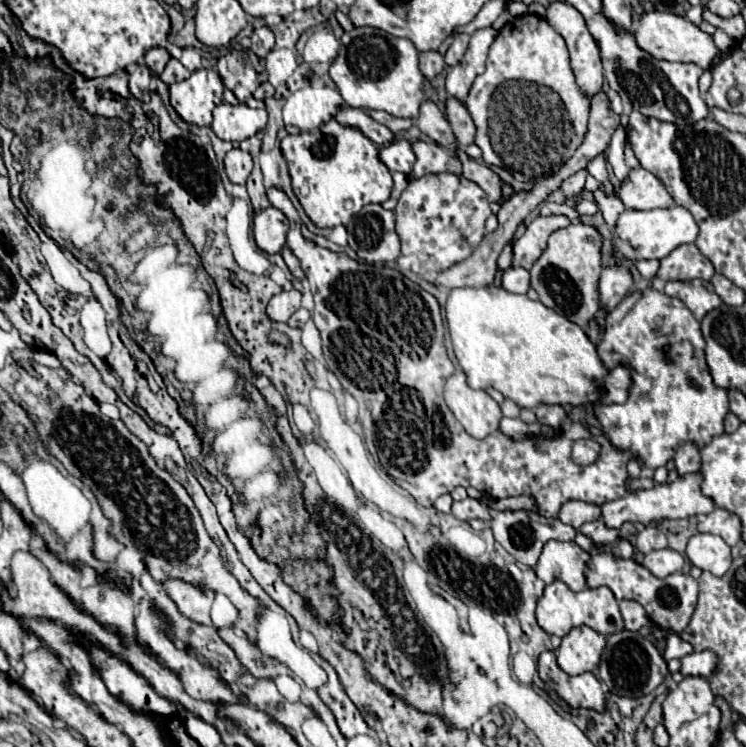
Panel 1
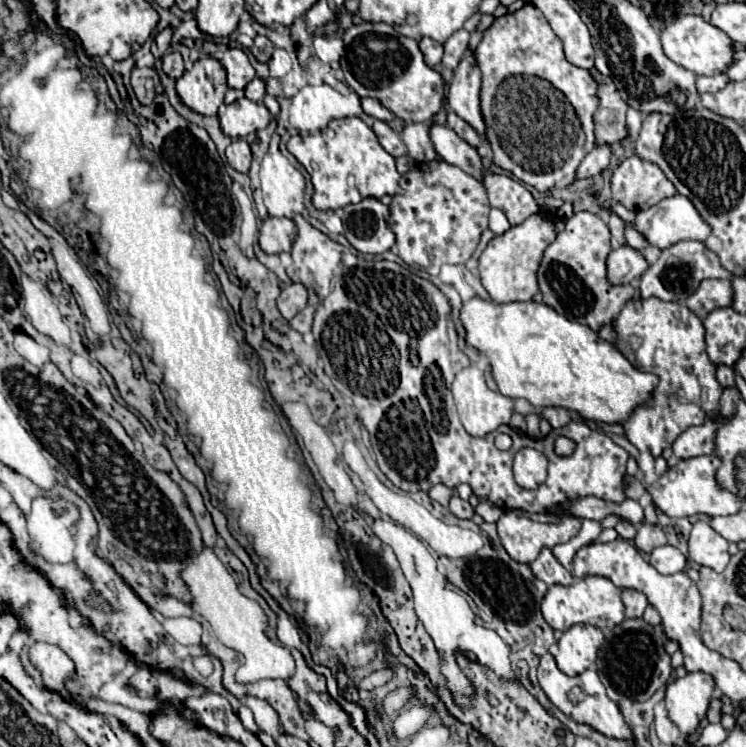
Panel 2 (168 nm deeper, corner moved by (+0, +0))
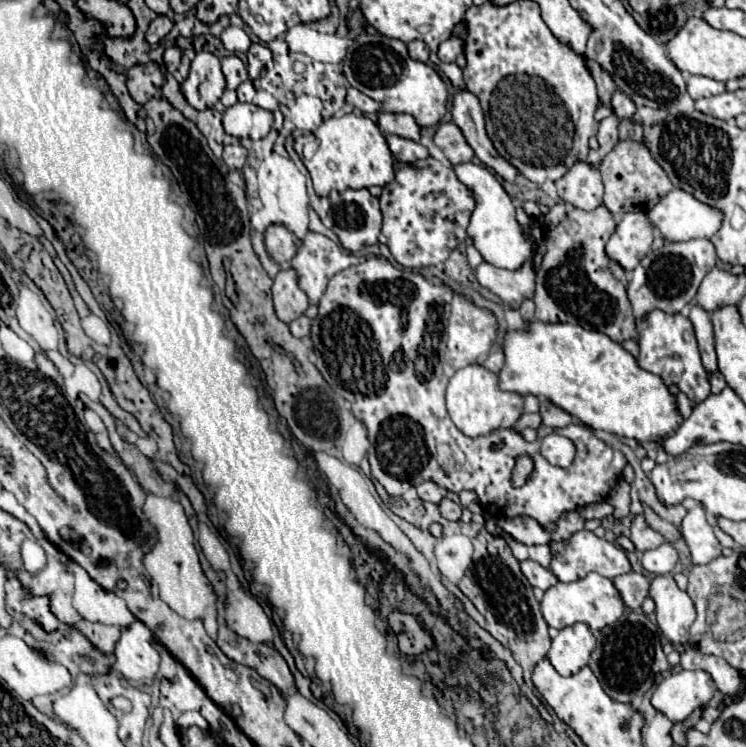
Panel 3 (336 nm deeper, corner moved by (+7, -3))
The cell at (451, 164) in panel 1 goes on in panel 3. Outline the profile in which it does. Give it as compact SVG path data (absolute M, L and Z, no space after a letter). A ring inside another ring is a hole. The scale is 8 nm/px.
M381 112L379 114L379 128L389 132L389 134L397 134L401 138L407 138L407 140L415 140L415 142L421 140L421 134L419 134L421 128L407 114L387 114L387 112Z

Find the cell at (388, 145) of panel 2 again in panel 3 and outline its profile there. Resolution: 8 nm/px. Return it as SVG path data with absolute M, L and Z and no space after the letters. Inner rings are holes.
M385 134L385 140L389 144L389 150L393 154L393 158L397 162L415 162L415 160L421 160L421 158L427 158L429 152L425 146L413 142L413 140L405 140L405 138L399 138L395 134Z

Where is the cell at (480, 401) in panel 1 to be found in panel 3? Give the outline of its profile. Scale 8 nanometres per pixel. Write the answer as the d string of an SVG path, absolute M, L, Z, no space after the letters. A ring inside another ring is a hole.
M471 364L455 372L447 386L447 410L453 424L465 436L483 436L497 428L511 428L523 412L523 396L513 392L501 392L497 386L497 374L485 370L479 364Z

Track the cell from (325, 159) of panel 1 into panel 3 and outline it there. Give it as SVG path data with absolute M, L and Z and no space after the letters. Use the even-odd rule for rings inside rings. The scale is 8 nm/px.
M355 114L329 118L319 126L319 132L321 134L315 138L319 146L311 158L303 156L303 146L311 144L311 136L295 138L295 150L311 174L317 196L329 196L331 192L343 192L347 188L383 188L393 180L393 156L377 124L373 124L369 118L357 118Z

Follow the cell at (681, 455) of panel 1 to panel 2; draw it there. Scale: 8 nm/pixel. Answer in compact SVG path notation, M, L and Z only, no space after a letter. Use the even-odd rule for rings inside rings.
M706 415L706 421L698 427L690 427L684 433L680 433L676 437L676 441L672 443L672 451L678 459L690 459L690 457L698 457L698 455L708 455L714 451L714 437L716 437L716 429L730 421L728 417L710 417Z

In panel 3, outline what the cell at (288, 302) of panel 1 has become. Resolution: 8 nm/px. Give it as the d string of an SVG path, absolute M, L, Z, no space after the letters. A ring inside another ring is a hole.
M287 268L277 274L277 278L273 282L273 304L275 304L277 318L287 324L291 320L299 318L307 310L309 300L305 296L305 292L297 286L295 270Z

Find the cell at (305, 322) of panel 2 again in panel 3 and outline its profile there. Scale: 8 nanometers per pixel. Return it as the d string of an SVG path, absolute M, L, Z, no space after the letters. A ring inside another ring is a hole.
M305 314L299 316L297 320L293 320L289 324L289 330L295 338L303 338L303 336L309 336L309 328L311 328L311 318L307 318Z

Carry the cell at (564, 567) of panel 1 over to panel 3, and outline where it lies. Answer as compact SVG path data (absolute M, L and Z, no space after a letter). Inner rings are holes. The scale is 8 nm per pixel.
M525 560L525 562L521 562L521 570L523 570L525 578L529 580L529 584L535 586L535 588L541 588L541 590L549 590L551 586L555 586L555 584L559 582L557 576L555 576L551 570L543 568L543 566L537 564L535 560Z

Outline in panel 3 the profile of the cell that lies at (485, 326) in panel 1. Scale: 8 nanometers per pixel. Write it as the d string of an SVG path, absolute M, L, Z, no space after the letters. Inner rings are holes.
M533 320L519 330L505 332L503 352L505 364L499 372L501 390L515 392L521 396L541 396L541 400L553 402L555 406L579 418L581 424L593 430L605 430L617 436L637 438L639 442L657 442L663 436L671 436L683 422L675 398L669 394L663 380L639 368L637 360L629 352L625 352L617 342L613 342L609 336L601 332L585 330L575 324L547 324L541 320Z

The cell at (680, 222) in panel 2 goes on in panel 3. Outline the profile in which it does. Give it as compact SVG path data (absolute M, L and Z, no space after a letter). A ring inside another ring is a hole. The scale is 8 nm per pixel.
M675 188L659 204L655 204L655 208L647 210L647 218L649 218L651 226L657 228L667 242L683 242L683 240L691 240L691 238L711 238L719 230L723 216L719 210L715 210L707 204L701 204L691 194Z

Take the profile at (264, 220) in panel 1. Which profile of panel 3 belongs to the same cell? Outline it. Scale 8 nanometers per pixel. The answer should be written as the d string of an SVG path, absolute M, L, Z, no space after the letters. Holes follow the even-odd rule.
M273 224L265 230L265 248L269 256L275 258L279 264L289 262L295 256L299 244L301 240L293 232L283 228L283 224Z

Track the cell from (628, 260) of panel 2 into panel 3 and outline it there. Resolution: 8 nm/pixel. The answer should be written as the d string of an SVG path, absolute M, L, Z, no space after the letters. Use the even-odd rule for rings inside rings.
M629 212L617 224L617 230L607 242L607 256L615 260L625 272L631 272L643 256L647 256L653 242L653 226L645 212Z

